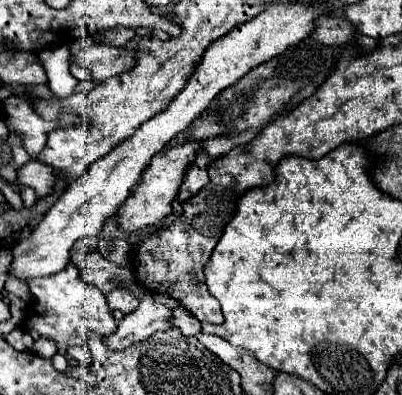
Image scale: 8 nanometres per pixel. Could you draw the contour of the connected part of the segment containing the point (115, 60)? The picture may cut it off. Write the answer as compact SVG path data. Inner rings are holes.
M94 43L80 52L72 54L72 64L80 64L88 68L94 76L94 82L104 82L106 78L118 76L134 66L134 50L132 48L114 48L104 43Z

